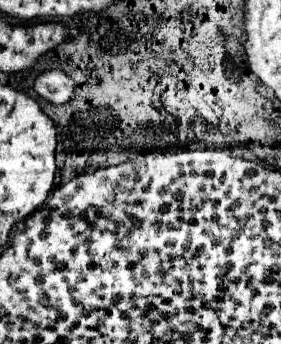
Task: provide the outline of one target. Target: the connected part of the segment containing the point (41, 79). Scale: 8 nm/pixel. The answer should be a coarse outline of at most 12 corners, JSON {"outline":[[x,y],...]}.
{"outline":[[62,70],[40,72],[34,90],[54,106],[74,98],[74,82]]}

